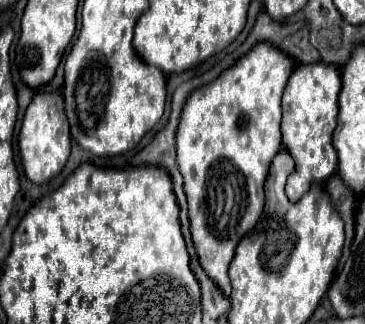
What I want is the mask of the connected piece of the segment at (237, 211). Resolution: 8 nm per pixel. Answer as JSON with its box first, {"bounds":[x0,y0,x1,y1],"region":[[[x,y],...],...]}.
{"bounds":[176,42,294,296],"region":[[[260,42],[234,66],[224,70],[214,82],[194,90],[186,100],[180,116],[176,150],[178,166],[184,176],[184,192],[188,198],[188,218],[194,248],[198,252],[202,268],[226,296],[230,296],[232,292],[228,280],[228,266],[232,262],[236,244],[256,226],[264,208],[264,182],[282,140],[280,100],[292,68],[294,60],[290,56],[286,56],[282,50],[274,48],[268,42]]]}

